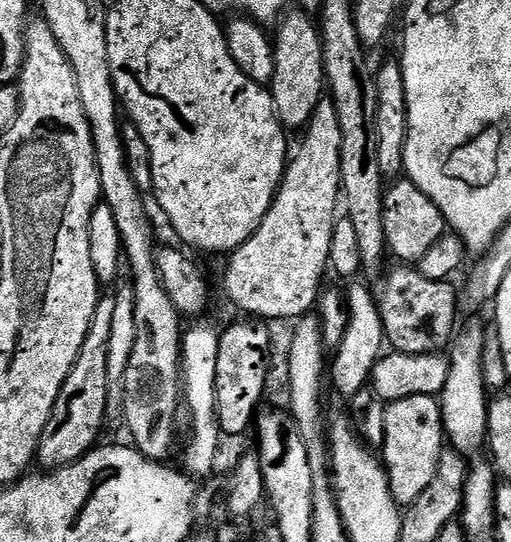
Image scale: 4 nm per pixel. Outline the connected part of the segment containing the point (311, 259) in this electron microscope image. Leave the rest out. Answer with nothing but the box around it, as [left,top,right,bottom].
[224,99,342,322]

